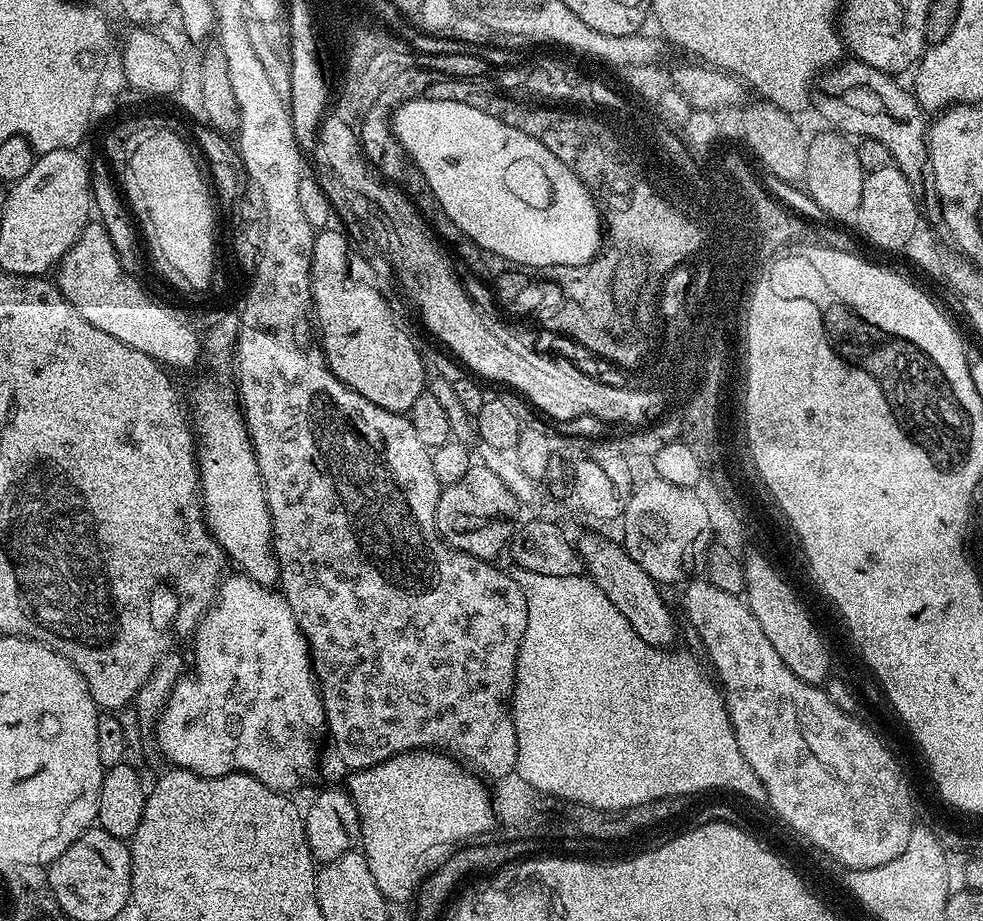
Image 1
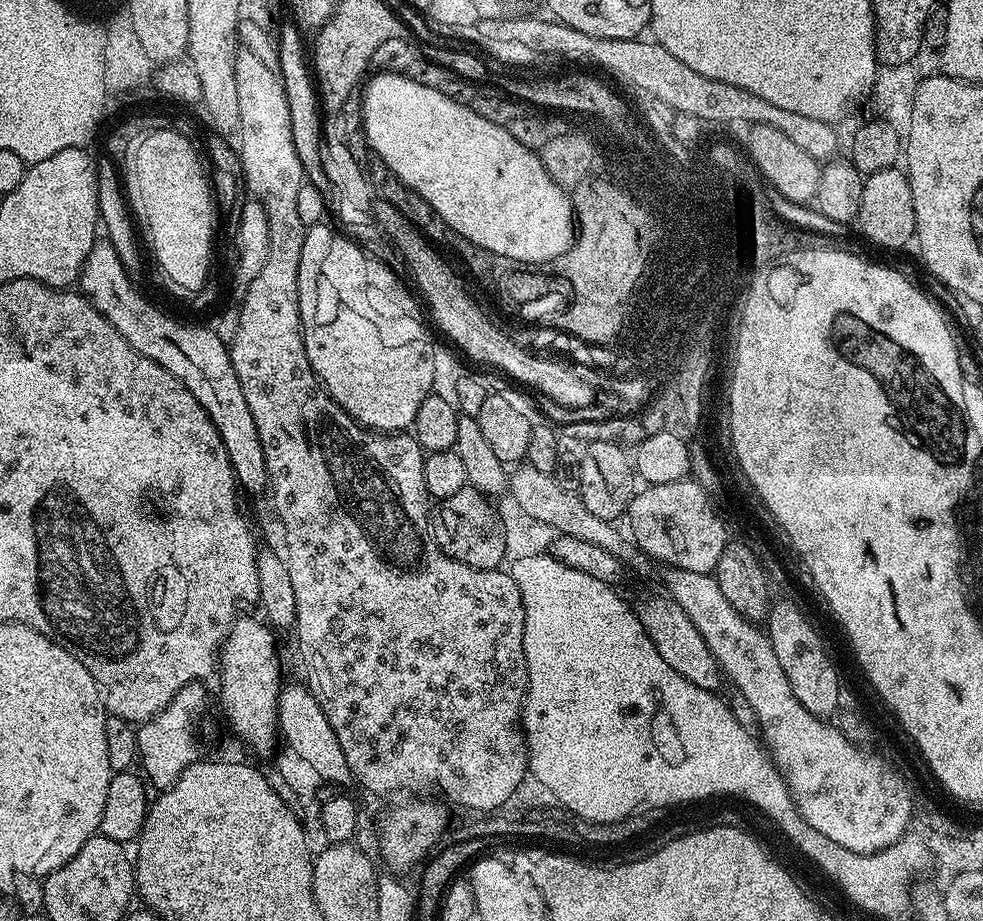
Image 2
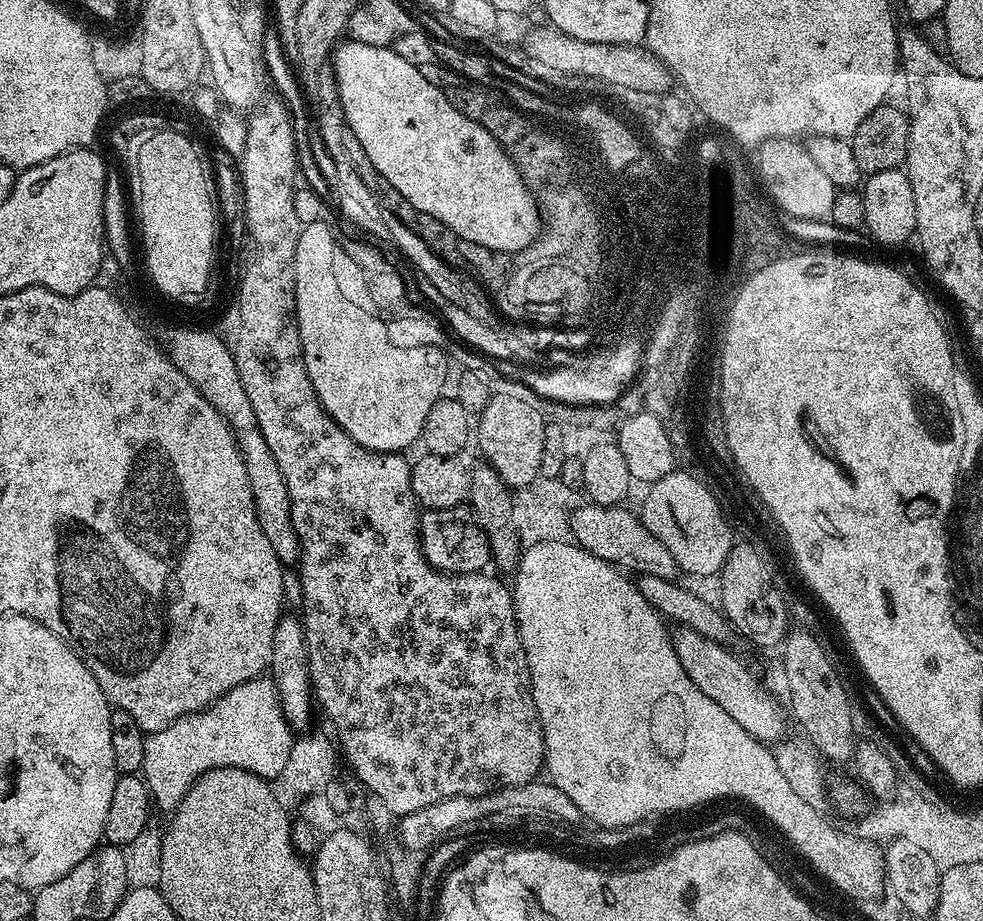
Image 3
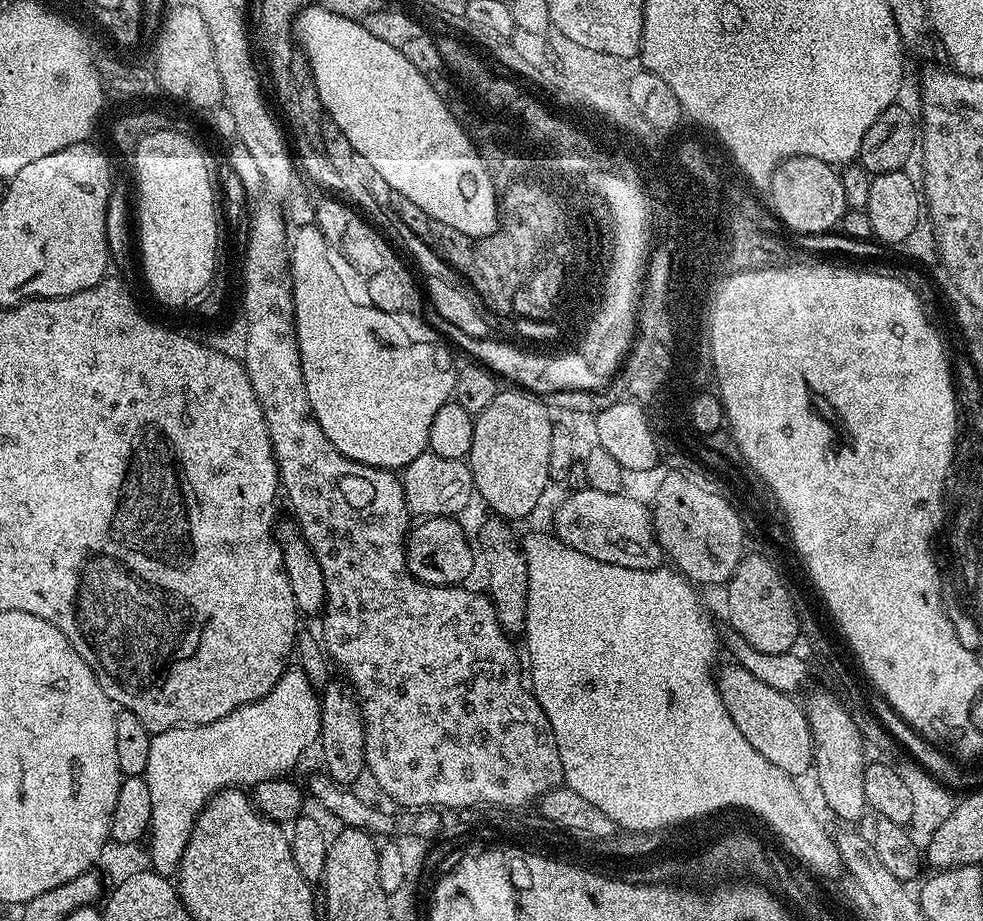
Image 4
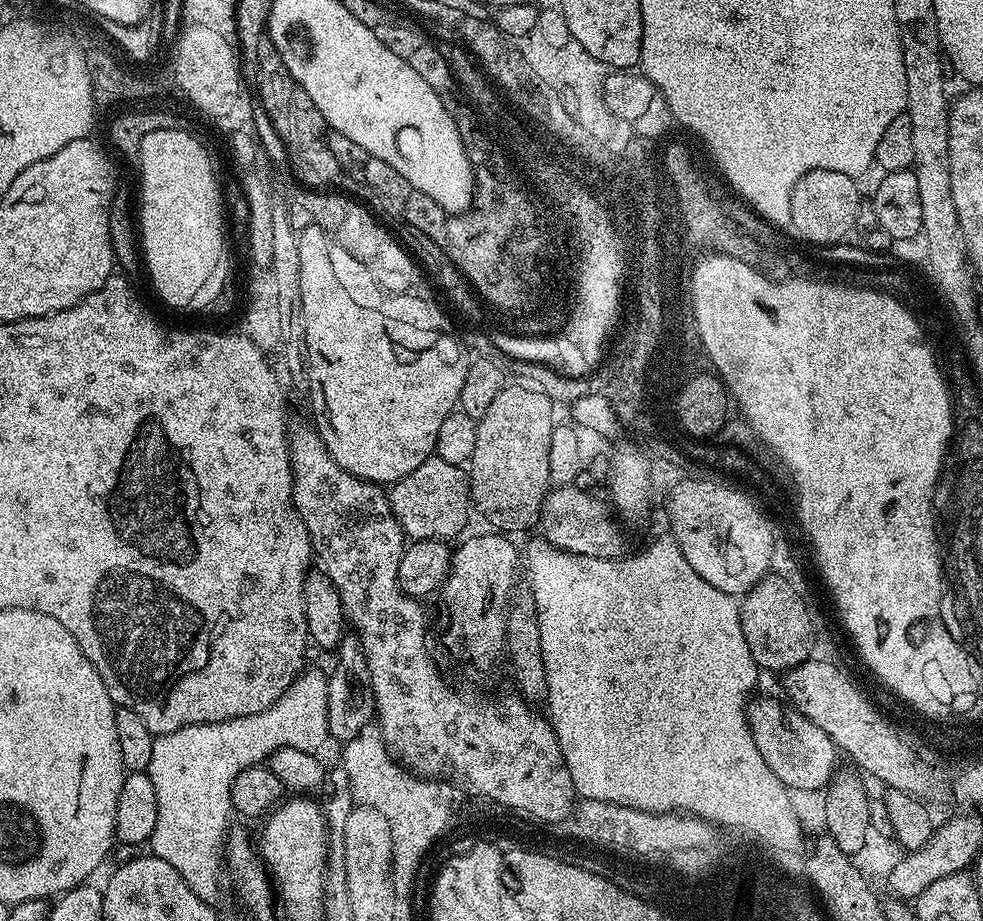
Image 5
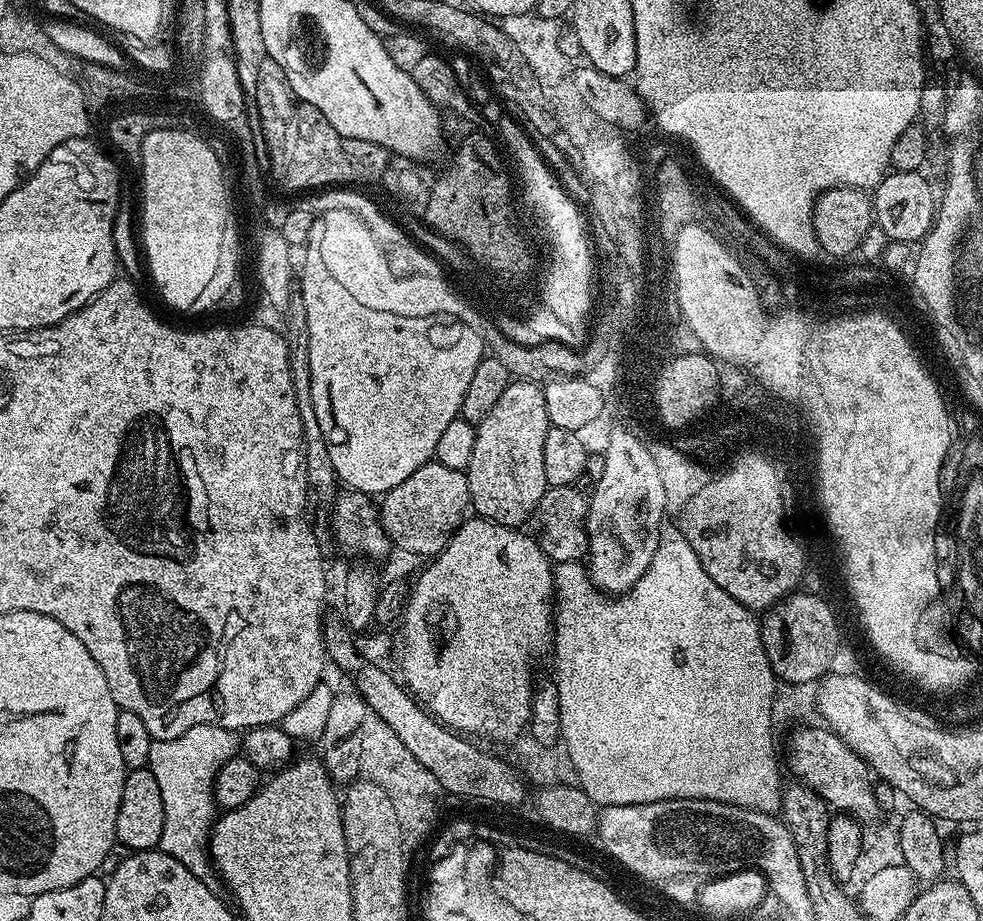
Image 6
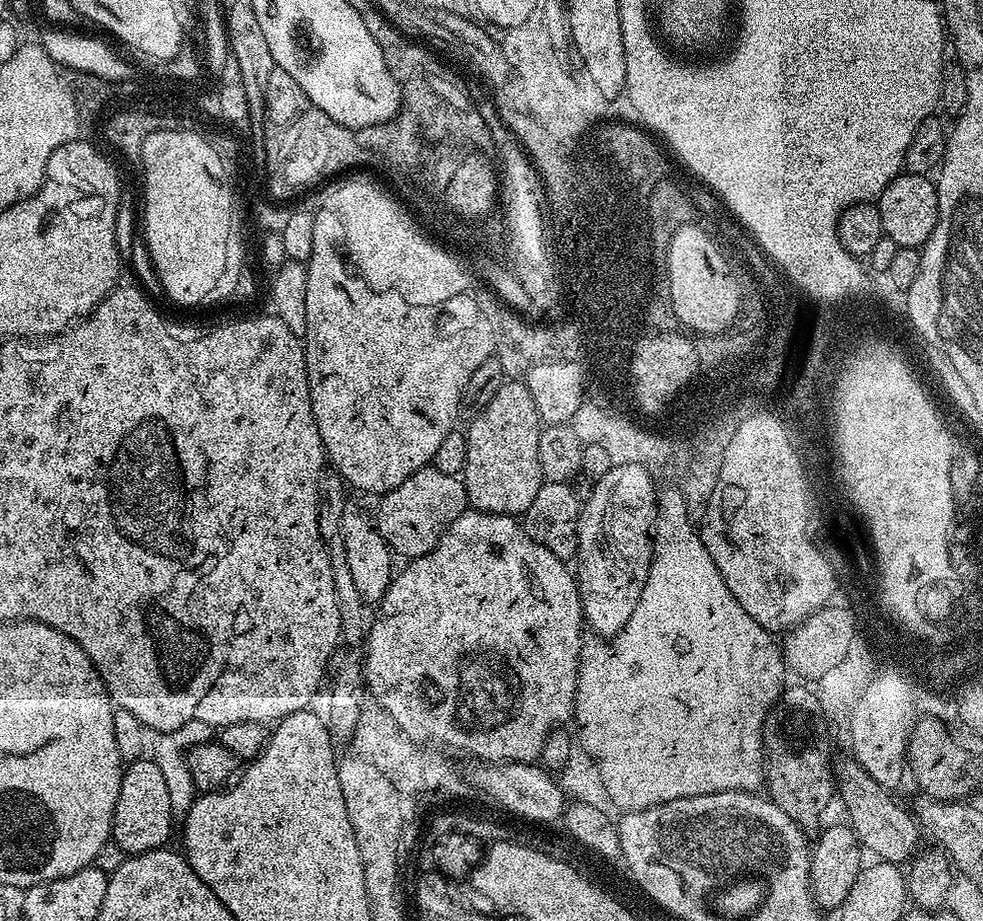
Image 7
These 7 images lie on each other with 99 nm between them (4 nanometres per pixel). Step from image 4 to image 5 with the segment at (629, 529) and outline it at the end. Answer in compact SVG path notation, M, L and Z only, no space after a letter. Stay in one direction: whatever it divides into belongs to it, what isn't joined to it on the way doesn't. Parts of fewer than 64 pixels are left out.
M551 489L545 496L540 511L538 528L539 531L544 531L541 532L543 539L549 540L554 546L570 554L607 560L623 557L626 549L624 549L624 536L620 533L621 525L610 511L609 505L605 501L604 505L597 496L576 489Z

